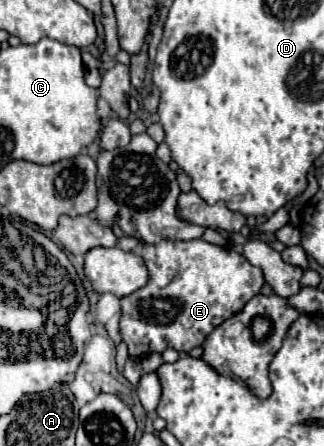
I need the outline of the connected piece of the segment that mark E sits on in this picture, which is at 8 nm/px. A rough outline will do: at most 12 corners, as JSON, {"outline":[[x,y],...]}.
{"outline":[[203,239],[143,245],[121,297],[137,359],[199,347],[265,283]]}

